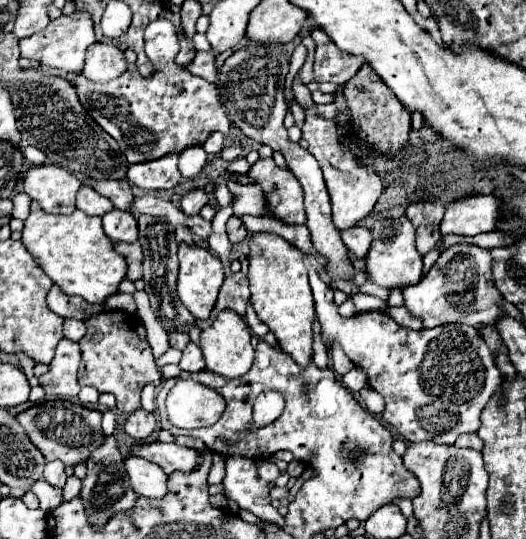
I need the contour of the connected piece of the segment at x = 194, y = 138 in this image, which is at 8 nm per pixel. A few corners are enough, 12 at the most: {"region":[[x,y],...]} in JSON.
{"region":[[168,19],[146,27],[156,75],[80,73],[84,109],[130,163],[202,145],[230,121],[216,85],[174,61]]}

